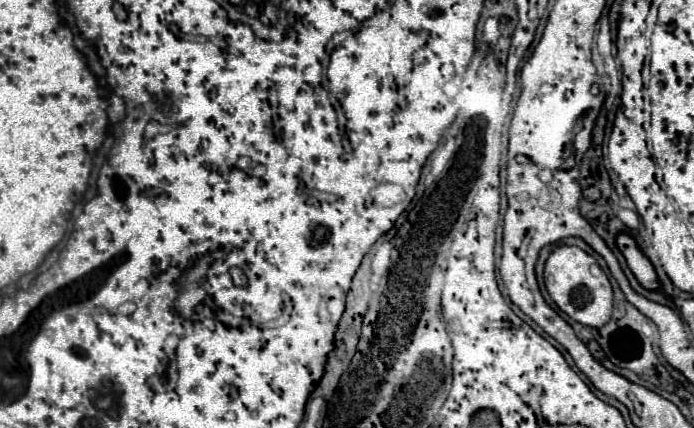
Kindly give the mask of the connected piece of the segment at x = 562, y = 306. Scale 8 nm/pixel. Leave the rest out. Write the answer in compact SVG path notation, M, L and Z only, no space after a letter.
M557 245L551 256L547 258L543 276L549 296L555 300L559 310L563 310L573 320L591 328L601 328L611 320L611 312L613 312L611 282L597 264L597 260L579 246Z

